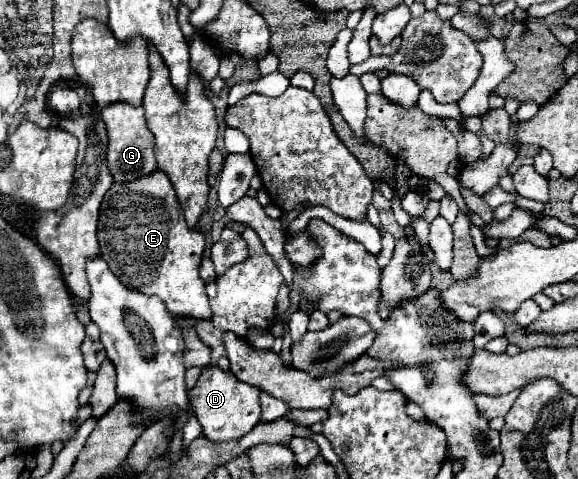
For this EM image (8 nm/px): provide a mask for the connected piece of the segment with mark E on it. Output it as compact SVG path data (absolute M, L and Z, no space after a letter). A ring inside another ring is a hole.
M161 170L109 188L101 204L97 236L103 260L123 286L147 296L159 296L175 318L209 320L209 298L199 276L205 236L187 228L183 210L171 192L171 182Z

